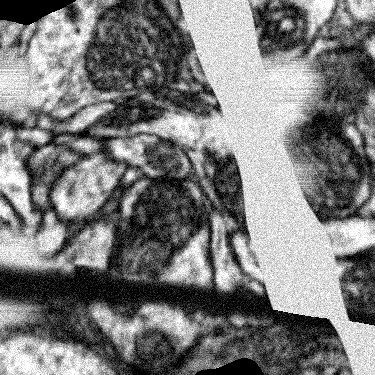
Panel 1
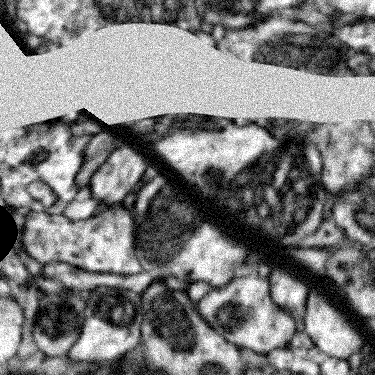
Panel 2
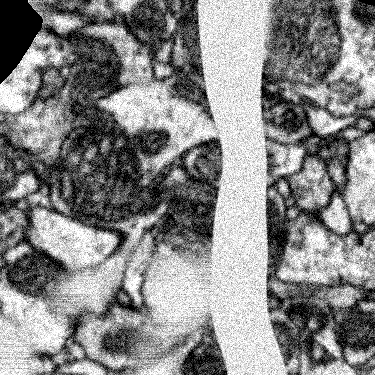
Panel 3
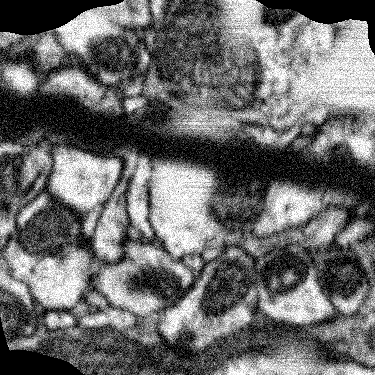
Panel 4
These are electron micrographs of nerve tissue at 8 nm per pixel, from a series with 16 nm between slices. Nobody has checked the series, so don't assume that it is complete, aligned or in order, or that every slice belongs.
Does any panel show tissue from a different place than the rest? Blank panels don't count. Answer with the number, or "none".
none

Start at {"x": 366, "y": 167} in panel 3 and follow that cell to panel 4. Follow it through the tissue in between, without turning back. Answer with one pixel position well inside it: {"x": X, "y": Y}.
{"x": 354, "y": 152}

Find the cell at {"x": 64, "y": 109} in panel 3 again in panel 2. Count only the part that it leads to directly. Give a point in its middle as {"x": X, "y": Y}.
{"x": 292, "y": 59}

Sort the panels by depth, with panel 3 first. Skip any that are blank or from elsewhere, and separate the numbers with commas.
3, 4, 2, 1

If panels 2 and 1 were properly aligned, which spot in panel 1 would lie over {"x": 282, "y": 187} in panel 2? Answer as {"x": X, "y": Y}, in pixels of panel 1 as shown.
{"x": 328, "y": 158}

